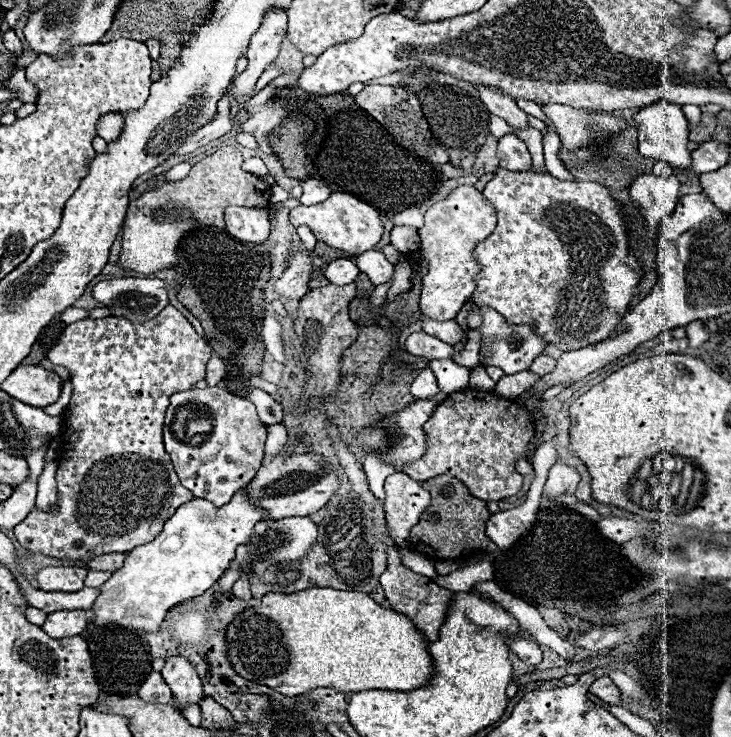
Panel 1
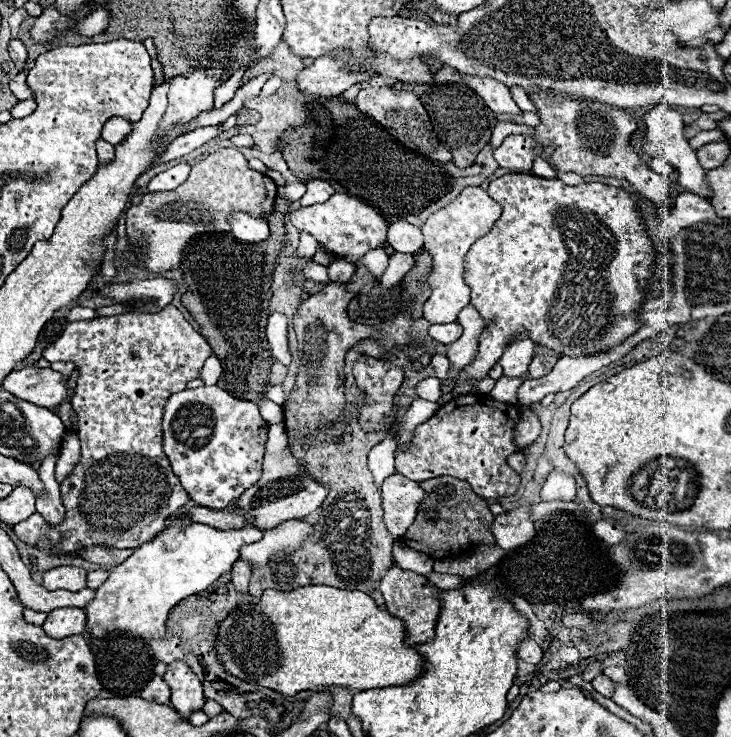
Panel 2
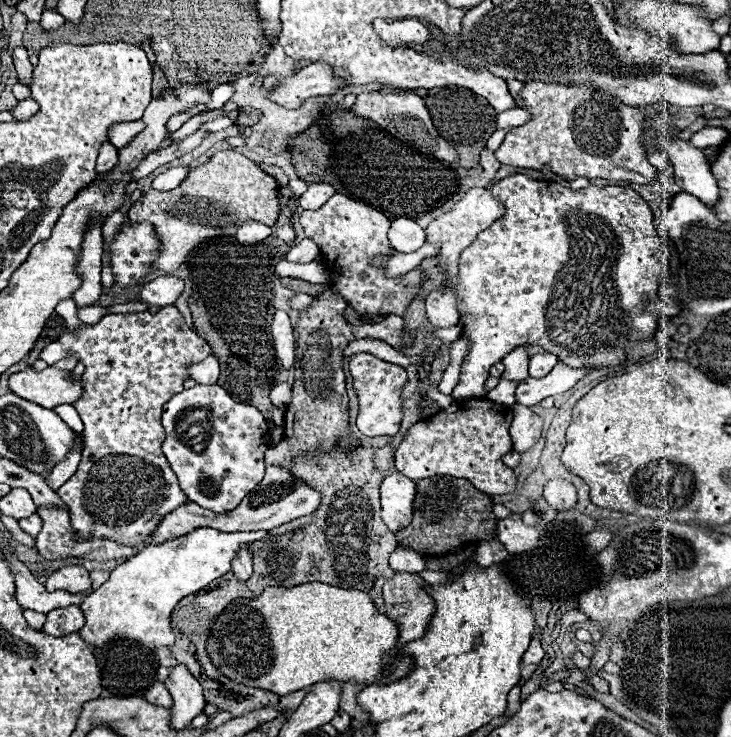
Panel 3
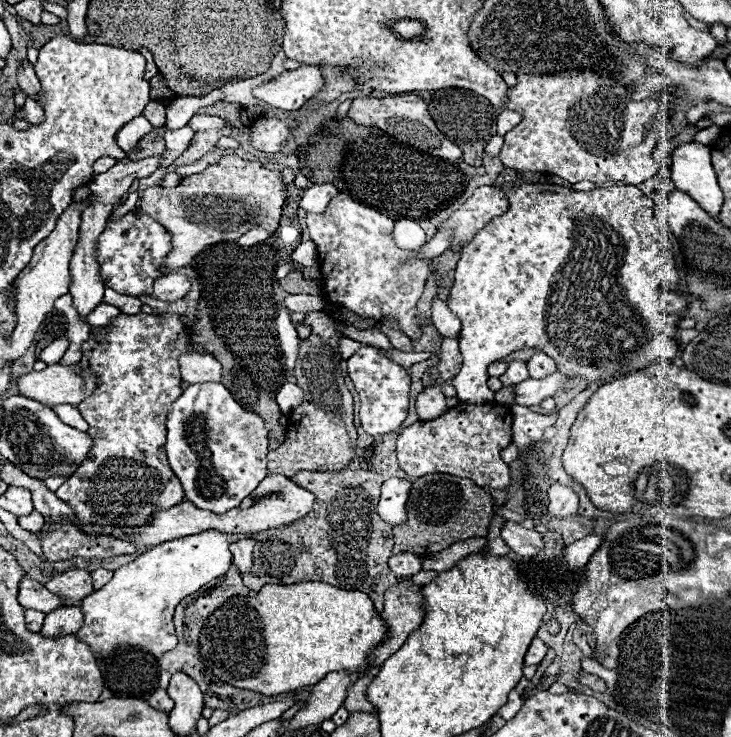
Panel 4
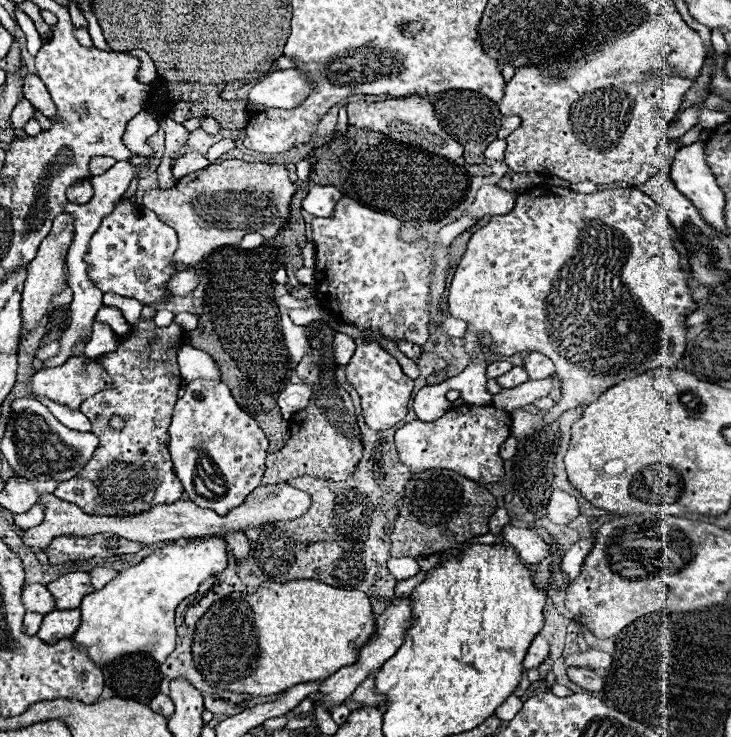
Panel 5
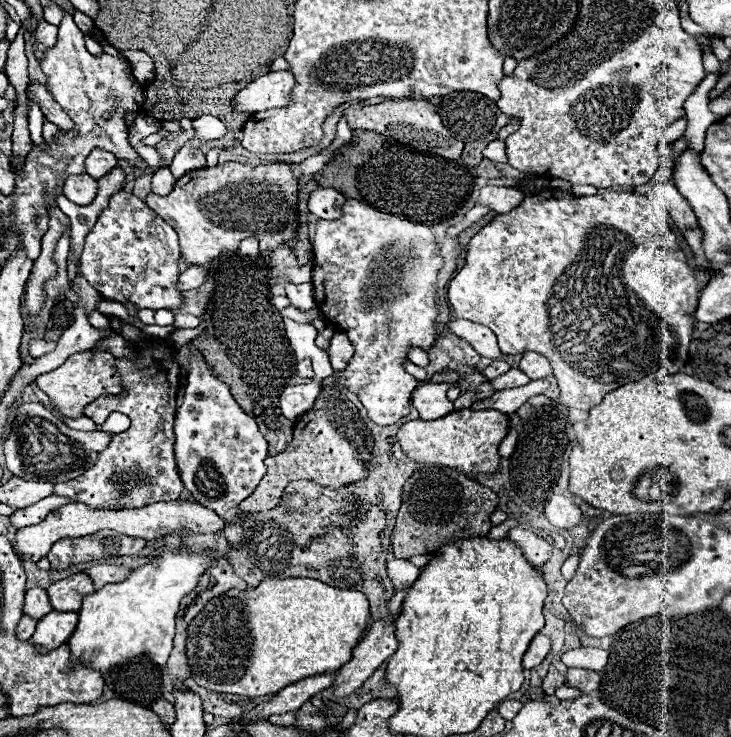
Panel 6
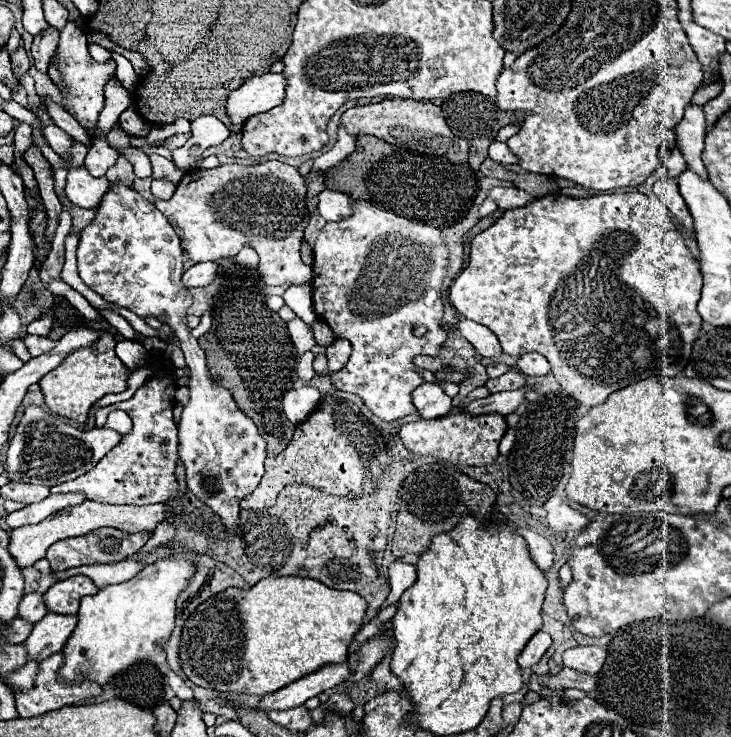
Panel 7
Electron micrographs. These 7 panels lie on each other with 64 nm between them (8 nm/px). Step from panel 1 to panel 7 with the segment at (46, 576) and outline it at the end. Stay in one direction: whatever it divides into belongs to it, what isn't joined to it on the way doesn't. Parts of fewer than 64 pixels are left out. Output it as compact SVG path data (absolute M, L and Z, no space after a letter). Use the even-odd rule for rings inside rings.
M72 576L48 588L44 592L44 602L50 612L76 614L76 608L80 606L80 596L90 596L92 592L98 592L98 588L88 576Z

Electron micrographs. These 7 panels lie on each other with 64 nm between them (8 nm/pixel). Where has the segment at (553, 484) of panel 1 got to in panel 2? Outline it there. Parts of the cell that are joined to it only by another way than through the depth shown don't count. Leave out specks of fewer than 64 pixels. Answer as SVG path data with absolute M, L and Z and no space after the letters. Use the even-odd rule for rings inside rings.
M550 472L548 480L542 486L540 492L542 500L562 500L562 502L572 502L576 500L576 480L566 474L566 472Z

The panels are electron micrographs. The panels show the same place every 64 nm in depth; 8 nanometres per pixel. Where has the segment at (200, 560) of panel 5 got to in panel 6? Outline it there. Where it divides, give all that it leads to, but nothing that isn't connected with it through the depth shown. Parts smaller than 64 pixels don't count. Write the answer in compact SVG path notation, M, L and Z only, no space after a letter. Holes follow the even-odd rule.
M216 550L160 552L148 564L132 570L126 580L106 584L94 594L84 596L78 612L80 622L68 640L72 660L84 658L84 664L106 674L114 666L124 664L124 660L148 652L156 664L164 666L172 652L178 602L196 588L200 576L204 576L216 560Z

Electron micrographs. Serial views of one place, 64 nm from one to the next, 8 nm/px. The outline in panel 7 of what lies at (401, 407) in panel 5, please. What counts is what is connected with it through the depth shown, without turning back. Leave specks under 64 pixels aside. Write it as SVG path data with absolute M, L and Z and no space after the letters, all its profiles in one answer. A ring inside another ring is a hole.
M358 200L352 202L352 216L324 224L314 242L312 268L316 318L326 322L336 338L352 342L348 364L342 370L332 372L334 388L360 396L374 416L384 422L394 422L416 412L412 390L424 384L424 380L414 372L412 358L416 354L436 356L448 338L448 332L442 328L444 304L440 302L440 286L448 270L448 250L440 228L406 220L394 212Z

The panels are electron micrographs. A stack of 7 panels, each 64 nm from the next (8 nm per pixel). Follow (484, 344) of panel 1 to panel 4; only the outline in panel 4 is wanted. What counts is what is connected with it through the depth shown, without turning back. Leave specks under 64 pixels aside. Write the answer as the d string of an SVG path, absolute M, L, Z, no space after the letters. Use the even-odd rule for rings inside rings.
M512 360L508 362L508 370L500 376L504 386L516 386L520 380L528 378L528 368L524 360Z

